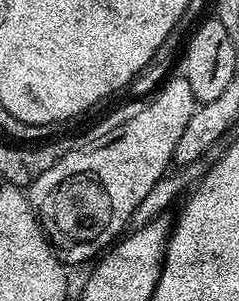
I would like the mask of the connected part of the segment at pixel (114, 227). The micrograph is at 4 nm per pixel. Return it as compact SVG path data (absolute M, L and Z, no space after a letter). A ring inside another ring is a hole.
M183 74L174 76L163 81L161 91L151 98L156 100L148 99L148 104L136 116L129 117L124 124L105 133L96 144L83 144L80 148L65 153L60 160L53 161L40 176L38 173L32 179L29 195L35 217L51 241L51 247L58 252L59 259L68 265L83 264L91 259L94 261L100 253L116 243L130 225L133 210L137 210L137 205L145 199L145 194L153 190L153 182L167 175L172 167L177 142L197 107L186 77Z

